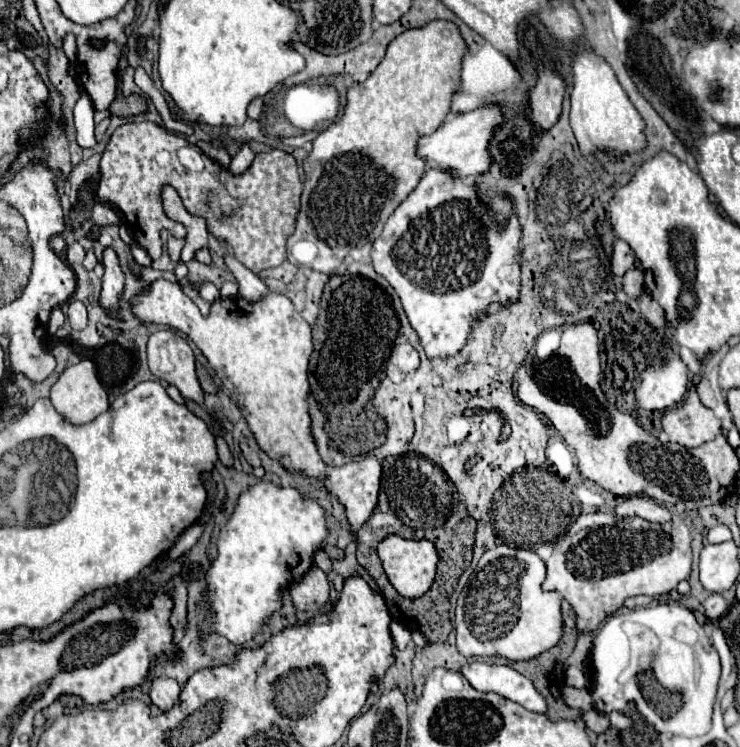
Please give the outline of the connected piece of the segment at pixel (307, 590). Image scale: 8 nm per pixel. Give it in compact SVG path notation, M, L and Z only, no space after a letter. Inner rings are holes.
M312 567L300 581L290 587L292 605L298 611L316 611L328 603L328 577L318 567Z

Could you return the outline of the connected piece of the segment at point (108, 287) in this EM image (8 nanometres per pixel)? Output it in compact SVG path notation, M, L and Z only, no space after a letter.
M114 247L104 249L102 265L104 265L106 271L104 271L104 277L102 277L100 303L108 309L108 313L114 313L118 297L120 297L122 287L124 287L124 273L122 273L120 259L118 259L118 253L116 253Z

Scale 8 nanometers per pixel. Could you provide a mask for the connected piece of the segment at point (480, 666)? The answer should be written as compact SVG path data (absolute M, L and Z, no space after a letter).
M474 661L462 667L462 675L478 691L494 691L529 711L542 714L547 712L546 702L532 682L510 665L488 665L484 661Z

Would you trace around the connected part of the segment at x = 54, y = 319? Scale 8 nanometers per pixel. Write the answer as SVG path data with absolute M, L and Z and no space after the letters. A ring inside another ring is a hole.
M54 309L52 311L52 315L50 315L50 321L48 321L48 333L50 335L56 335L56 331L64 325L64 321L66 321L66 317L64 317L64 313L62 313L62 309Z

